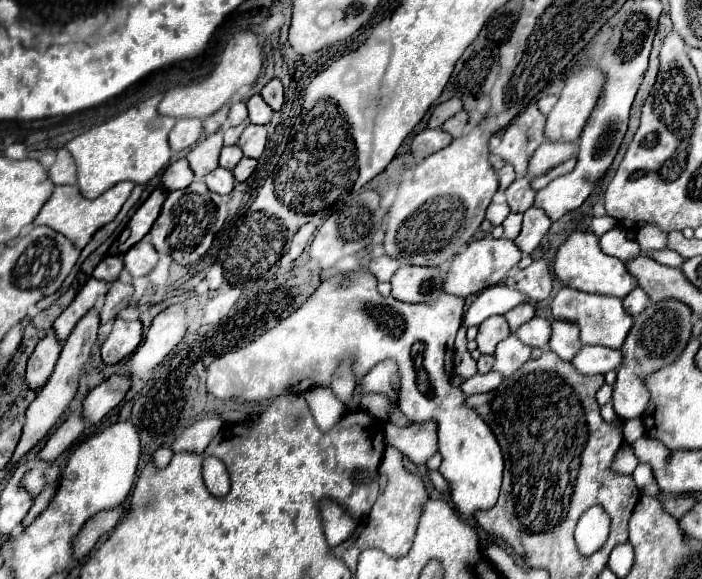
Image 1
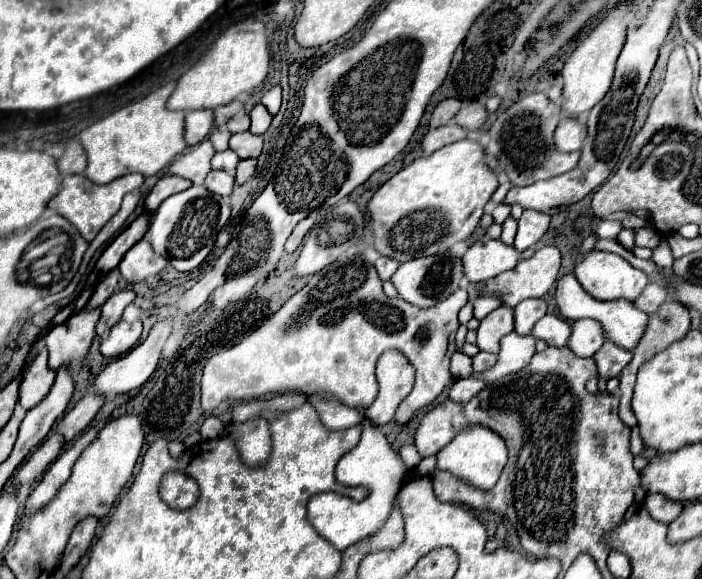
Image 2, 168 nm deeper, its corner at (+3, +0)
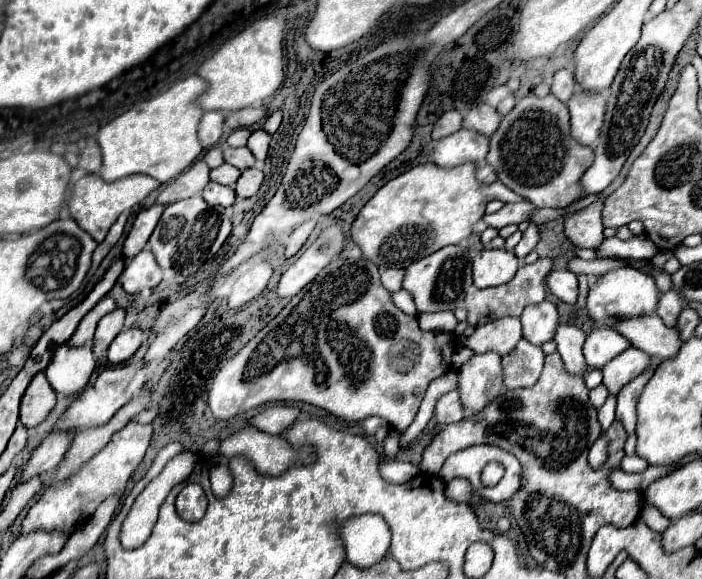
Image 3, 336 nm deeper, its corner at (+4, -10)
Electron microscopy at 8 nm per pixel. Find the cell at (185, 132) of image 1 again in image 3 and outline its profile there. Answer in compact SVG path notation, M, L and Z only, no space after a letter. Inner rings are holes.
M218 110L212 112L204 112L204 118L200 120L200 140L204 142L204 148L212 148L220 136L222 136L222 128L224 128L224 114Z

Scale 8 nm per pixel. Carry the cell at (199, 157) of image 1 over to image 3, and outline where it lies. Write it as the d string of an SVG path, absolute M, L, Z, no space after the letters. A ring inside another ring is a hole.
M196 160L184 174L180 174L174 182L170 182L158 196L158 204L174 204L176 200L190 198L194 194L200 194L202 188L210 182L208 178L210 168L204 160Z

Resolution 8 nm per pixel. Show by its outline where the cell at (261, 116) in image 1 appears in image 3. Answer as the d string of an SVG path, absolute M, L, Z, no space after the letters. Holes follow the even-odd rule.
M256 130L250 140L248 140L248 148L250 152L256 156L256 160L262 164L266 160L268 154L268 144L270 144L270 136L264 130Z

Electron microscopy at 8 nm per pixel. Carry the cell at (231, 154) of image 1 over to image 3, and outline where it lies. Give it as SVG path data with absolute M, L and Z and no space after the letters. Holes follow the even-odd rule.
M222 164L210 172L210 180L224 184L224 186L232 186L238 180L238 176L240 176L240 170L236 170L234 166L228 166L228 164Z

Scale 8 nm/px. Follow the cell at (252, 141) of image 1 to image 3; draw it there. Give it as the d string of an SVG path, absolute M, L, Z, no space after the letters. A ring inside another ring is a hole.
M226 148L224 150L224 162L236 166L238 170L246 170L256 166L256 158L248 148Z

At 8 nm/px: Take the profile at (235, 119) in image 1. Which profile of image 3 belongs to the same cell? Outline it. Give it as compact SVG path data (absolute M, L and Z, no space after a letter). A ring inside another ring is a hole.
M240 128L240 130L234 130L234 132L228 136L226 142L228 142L232 148L240 148L240 146L246 146L250 134L252 134L250 128Z

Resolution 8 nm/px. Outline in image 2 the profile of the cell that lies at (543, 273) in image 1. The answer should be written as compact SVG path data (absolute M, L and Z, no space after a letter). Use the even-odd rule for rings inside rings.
M545 246L537 250L529 260L519 260L513 270L507 270L495 280L487 282L483 292L499 292L509 308L527 298L543 298L555 284L559 266L559 250Z

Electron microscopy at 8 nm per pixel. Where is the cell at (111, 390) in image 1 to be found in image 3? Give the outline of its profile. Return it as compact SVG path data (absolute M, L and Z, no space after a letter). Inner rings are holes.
M50 432L42 444L32 452L30 460L26 462L20 482L26 482L34 476L42 476L52 472L64 458L68 446L72 444L74 434L60 434L60 432Z

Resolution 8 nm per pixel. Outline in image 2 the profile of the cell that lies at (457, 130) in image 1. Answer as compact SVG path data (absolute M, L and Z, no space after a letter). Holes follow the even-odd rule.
M471 102L463 106L453 120L465 130L477 130L487 120L487 112L485 112L485 106L481 106L479 102Z

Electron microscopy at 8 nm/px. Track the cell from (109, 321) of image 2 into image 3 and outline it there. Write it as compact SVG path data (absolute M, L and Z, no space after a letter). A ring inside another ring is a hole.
M116 308L114 312L106 314L98 322L98 328L96 328L96 334L94 334L94 344L92 344L92 350L94 350L96 356L106 354L112 340L120 334L122 326L124 326L124 310L122 308Z

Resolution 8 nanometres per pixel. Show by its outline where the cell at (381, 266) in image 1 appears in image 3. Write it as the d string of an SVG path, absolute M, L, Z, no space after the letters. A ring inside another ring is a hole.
M388 268L382 272L382 282L384 286L390 290L390 292L396 292L396 290L402 290L402 280L404 280L404 270L398 270L398 268Z

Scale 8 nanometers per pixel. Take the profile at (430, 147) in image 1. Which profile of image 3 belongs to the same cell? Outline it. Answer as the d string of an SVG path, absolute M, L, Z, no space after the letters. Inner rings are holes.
M462 128L456 134L440 140L436 144L432 160L444 168L454 168L464 162L474 162L478 166L484 166L488 146L490 146L488 136Z

